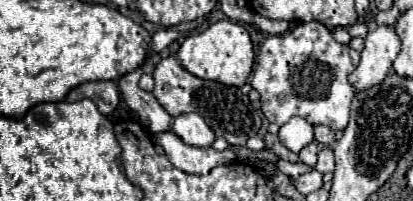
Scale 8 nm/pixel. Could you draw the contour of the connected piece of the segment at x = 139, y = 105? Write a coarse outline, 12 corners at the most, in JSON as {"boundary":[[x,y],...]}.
{"boundary":[[143,69],[119,79],[125,103],[141,127],[155,135],[171,129],[173,117],[153,93],[137,87]]}

